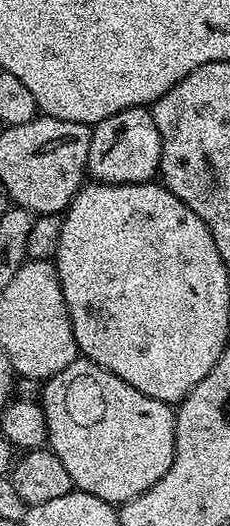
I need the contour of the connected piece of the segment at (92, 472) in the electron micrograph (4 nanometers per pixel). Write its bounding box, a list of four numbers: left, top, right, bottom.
[42,357,176,504]

